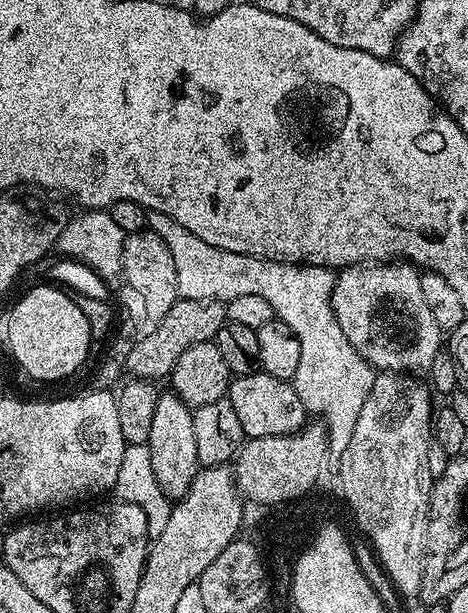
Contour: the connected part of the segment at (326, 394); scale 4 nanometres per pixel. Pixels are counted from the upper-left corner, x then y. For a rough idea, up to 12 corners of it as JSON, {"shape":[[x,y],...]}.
{"shape":[[158,211],[180,298],[252,293],[299,337],[291,380],[351,441],[375,369],[343,337],[328,267],[280,263],[199,241]]}

